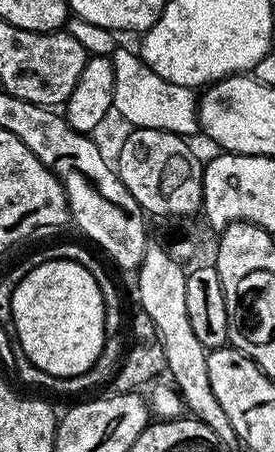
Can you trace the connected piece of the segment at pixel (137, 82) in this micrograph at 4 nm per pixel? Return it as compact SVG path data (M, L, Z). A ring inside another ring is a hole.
M119 47L110 55L113 63L113 107L125 115L125 119L136 129L160 129L176 133L178 137L191 139L194 133L200 132L199 128L199 102L194 89L186 89L177 83L169 83L161 79L148 65L143 62L138 52L130 53L124 47Z

